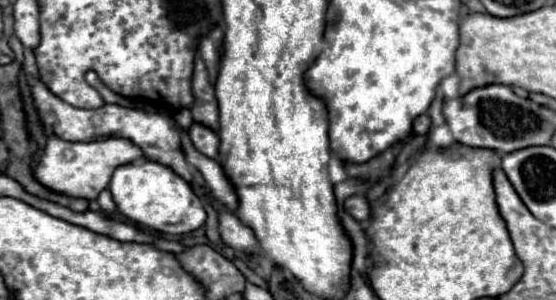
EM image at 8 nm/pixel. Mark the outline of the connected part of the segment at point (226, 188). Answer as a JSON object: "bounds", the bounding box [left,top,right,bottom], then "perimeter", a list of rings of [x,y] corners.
{"bounds":[182,131,238,213],"perimeter":[[[182,131],[182,149],[184,149],[186,161],[190,165],[194,165],[200,173],[204,173],[204,181],[206,181],[208,189],[212,191],[212,195],[218,201],[222,201],[228,211],[236,213],[236,209],[238,209],[238,195],[234,195],[234,187],[232,187],[228,175],[224,173],[222,165],[218,161],[210,159],[210,157],[198,153],[184,131]]]}

